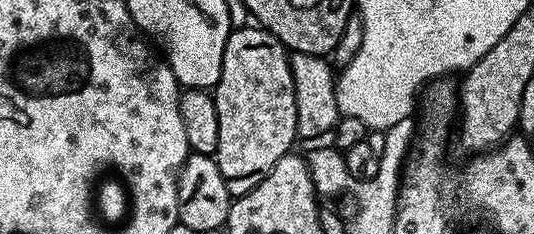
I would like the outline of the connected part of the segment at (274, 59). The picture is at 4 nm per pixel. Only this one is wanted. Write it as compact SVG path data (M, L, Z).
M253 23L246 24L244 29L233 29L227 39L227 47L223 51L223 67L219 75L219 83L212 90L212 94L215 111L219 111L219 147L215 154L215 160L223 179L229 183L230 194L240 195L255 188L273 170L275 163L279 163L279 159L283 159L283 155L294 148L293 141L298 140L297 120L295 119L295 83L289 66L289 54L290 50L285 48L285 44L275 34Z

